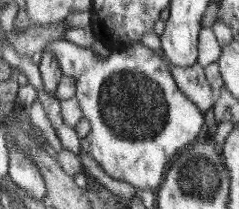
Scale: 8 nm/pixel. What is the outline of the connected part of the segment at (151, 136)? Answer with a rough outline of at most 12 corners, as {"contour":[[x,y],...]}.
{"contour":[[49,42],[84,153],[156,193],[204,112],[139,43]]}

